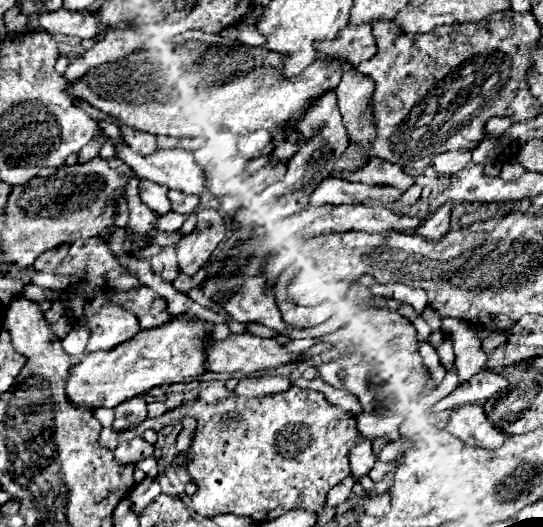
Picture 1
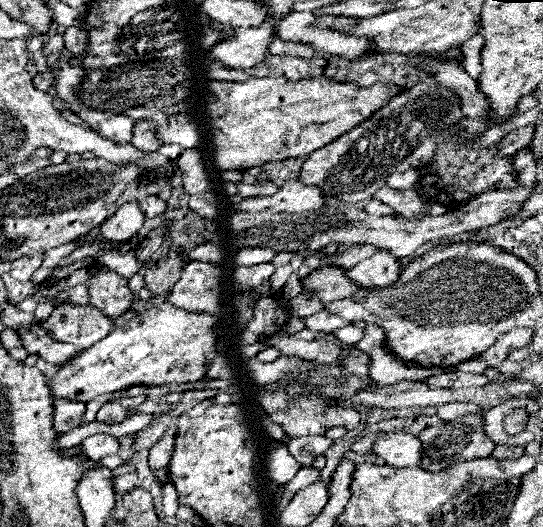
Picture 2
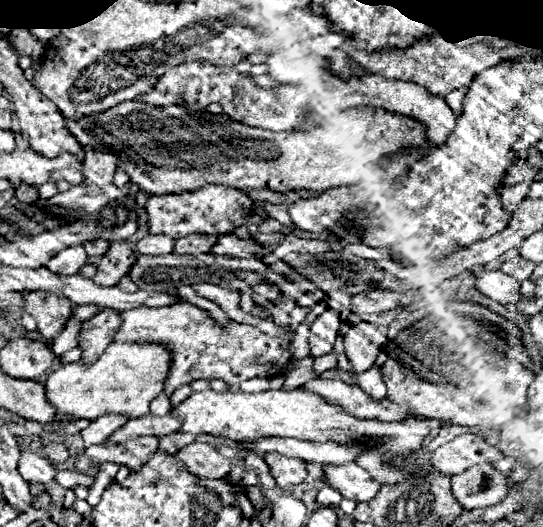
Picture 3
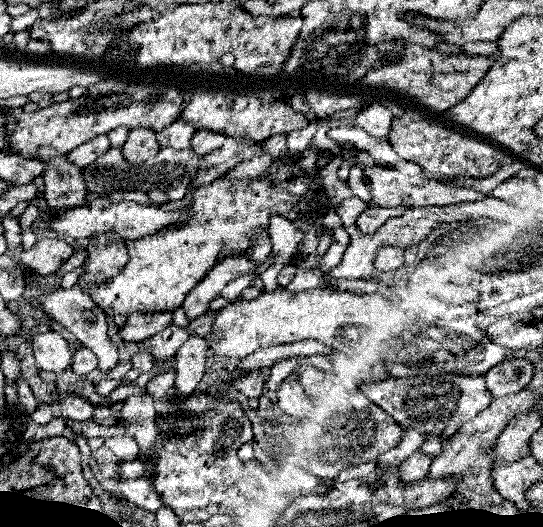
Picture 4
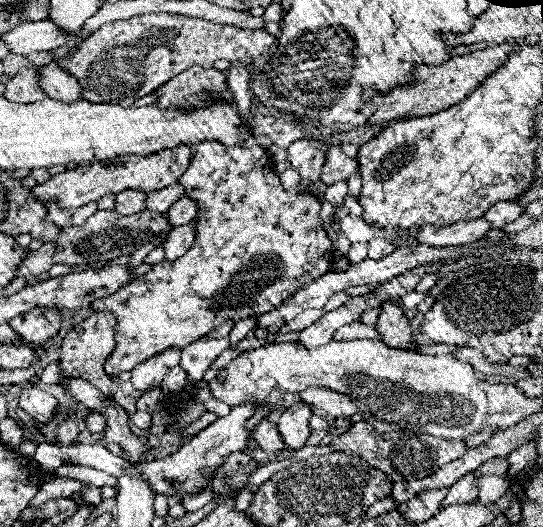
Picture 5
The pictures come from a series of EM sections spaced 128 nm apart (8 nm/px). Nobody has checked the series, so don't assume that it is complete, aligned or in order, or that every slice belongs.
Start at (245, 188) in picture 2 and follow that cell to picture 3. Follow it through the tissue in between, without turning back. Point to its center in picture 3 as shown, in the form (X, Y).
(292, 244)

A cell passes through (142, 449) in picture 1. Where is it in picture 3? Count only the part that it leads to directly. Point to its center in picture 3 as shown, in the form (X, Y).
(32, 467)

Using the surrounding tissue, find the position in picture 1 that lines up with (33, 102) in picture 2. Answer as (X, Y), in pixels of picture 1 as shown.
(62, 99)

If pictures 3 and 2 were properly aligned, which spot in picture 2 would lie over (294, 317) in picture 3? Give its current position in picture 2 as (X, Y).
(292, 275)

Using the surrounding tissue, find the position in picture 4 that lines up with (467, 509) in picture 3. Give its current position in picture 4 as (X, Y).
(506, 394)

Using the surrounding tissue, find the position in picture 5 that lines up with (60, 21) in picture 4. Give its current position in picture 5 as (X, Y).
(51, 44)

